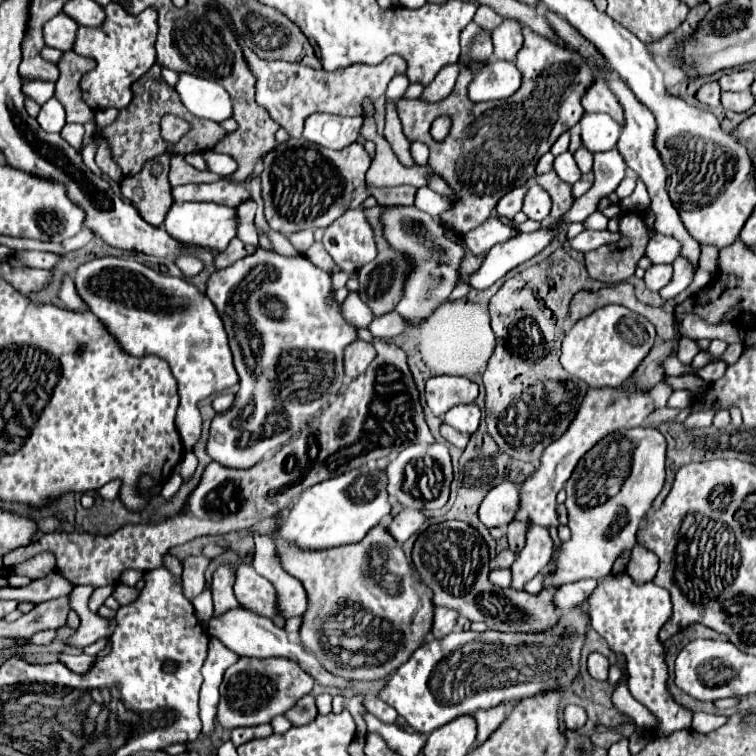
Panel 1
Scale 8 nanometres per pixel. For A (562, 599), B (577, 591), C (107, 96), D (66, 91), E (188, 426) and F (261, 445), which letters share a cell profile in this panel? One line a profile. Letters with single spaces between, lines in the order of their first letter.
A B
C
D
E
F

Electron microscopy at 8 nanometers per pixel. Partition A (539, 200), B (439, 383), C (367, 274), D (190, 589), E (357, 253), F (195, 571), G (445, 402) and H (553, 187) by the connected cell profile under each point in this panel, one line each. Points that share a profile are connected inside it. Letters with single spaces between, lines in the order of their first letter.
A
B G
C
D F
E
H

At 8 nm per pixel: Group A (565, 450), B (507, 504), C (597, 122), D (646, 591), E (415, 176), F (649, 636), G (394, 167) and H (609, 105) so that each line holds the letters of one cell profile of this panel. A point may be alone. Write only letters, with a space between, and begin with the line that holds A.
A
B
C
D F
E G
H

